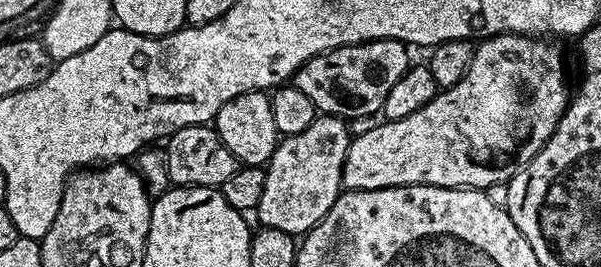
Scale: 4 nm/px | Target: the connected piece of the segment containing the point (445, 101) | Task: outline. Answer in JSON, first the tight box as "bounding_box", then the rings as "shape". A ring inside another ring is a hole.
{"bounding_box":[343,33,570,190],"shape":[[[500,33],[497,37],[489,37],[481,40],[476,45],[476,54],[462,79],[454,83],[454,87],[440,89],[426,107],[414,111],[414,115],[406,115],[406,119],[397,121],[384,121],[365,133],[360,133],[351,138],[346,151],[346,163],[344,164],[343,188],[349,189],[385,189],[386,187],[402,187],[403,185],[437,185],[443,189],[479,189],[488,190],[491,185],[507,182],[508,178],[516,172],[518,166],[528,161],[537,151],[550,139],[550,135],[558,127],[562,115],[568,109],[570,100],[570,89],[568,93],[568,77],[564,74],[564,61],[560,53],[551,45],[548,39],[541,39],[536,35],[525,35],[522,33]]]}

